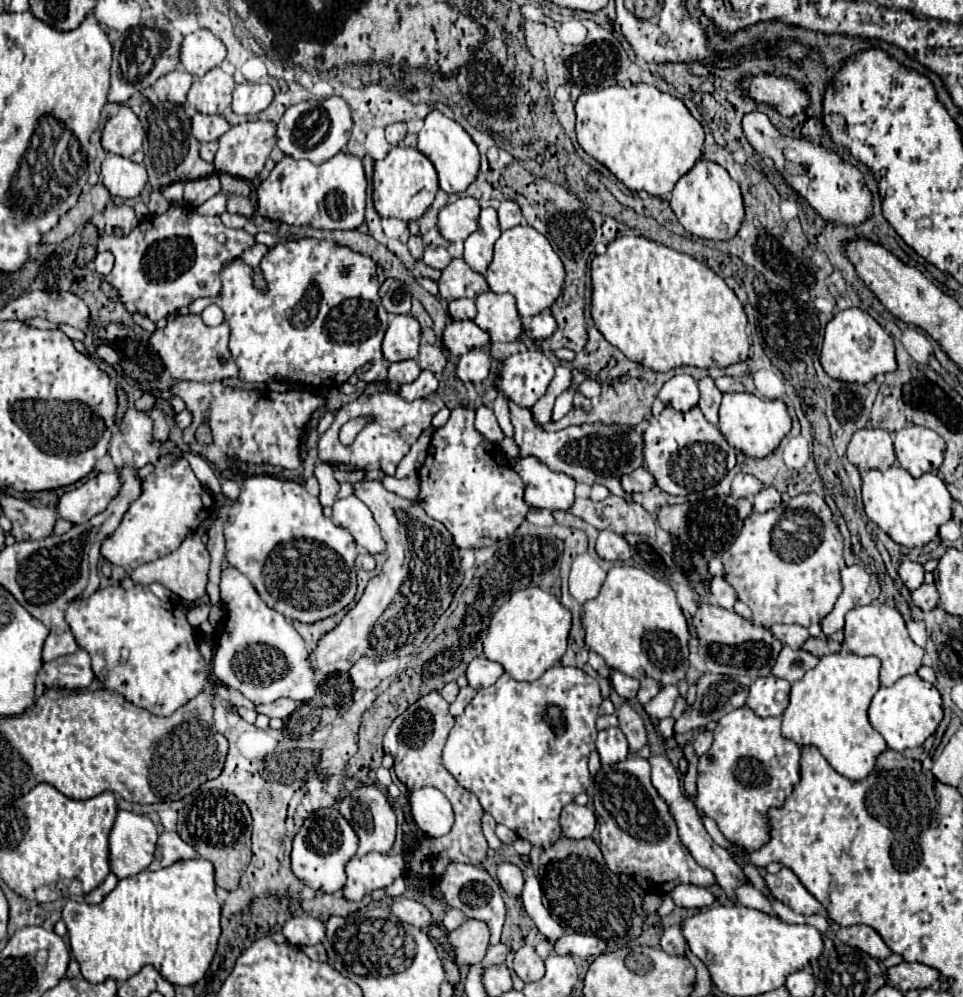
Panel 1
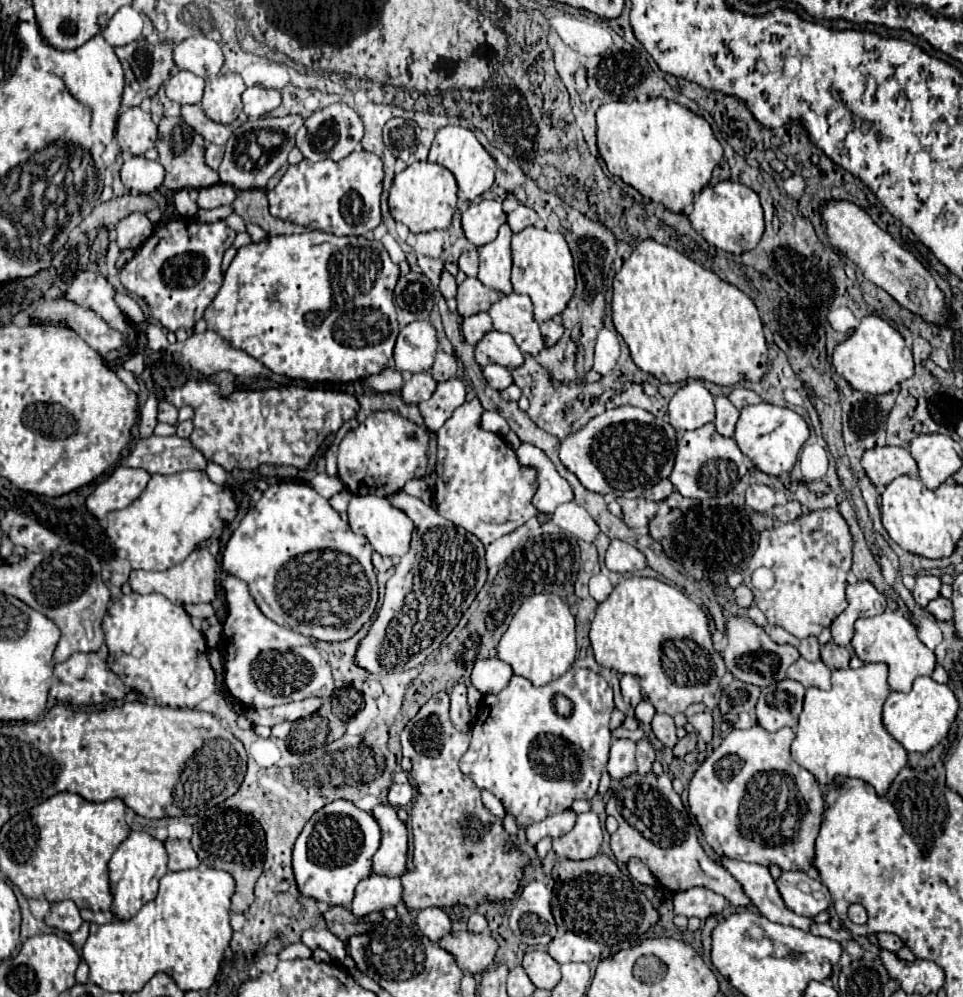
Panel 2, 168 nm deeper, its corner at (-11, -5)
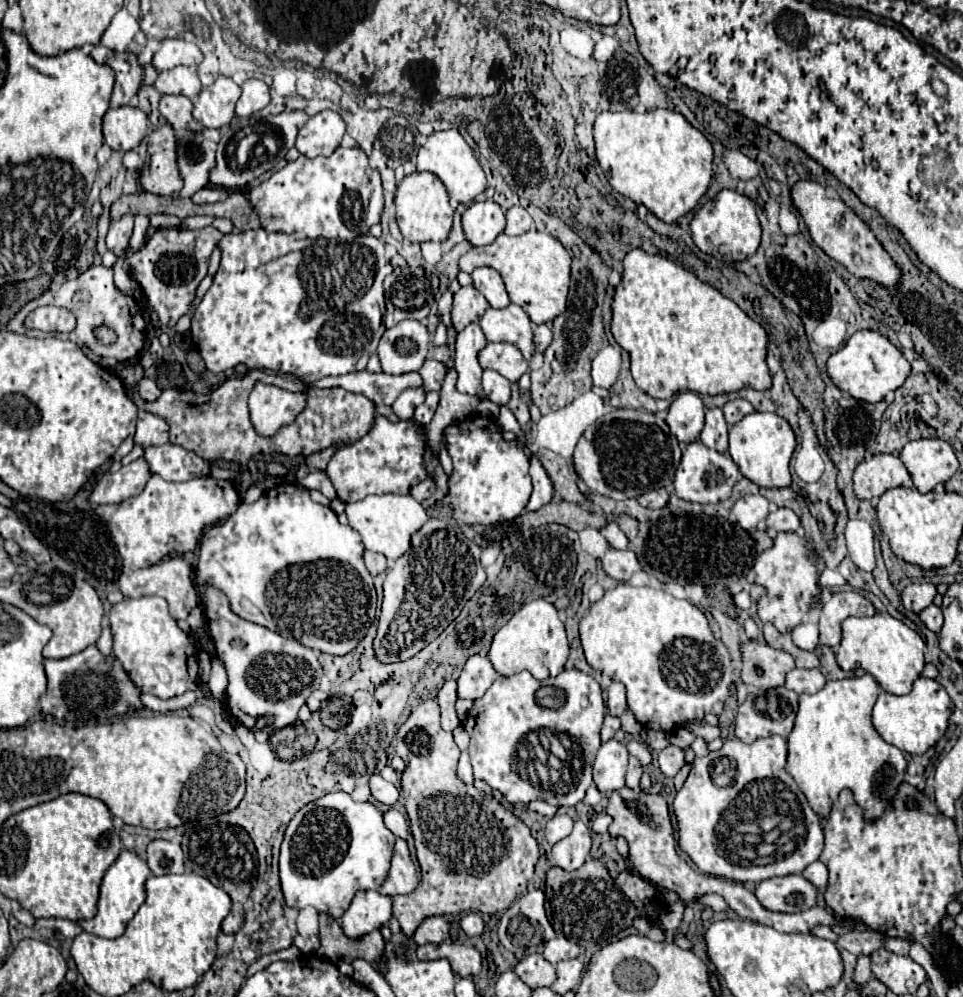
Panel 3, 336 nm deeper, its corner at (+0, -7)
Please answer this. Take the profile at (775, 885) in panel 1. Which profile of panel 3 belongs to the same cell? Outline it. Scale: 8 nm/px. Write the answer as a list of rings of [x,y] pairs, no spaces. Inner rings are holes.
[[[802,875],[770,877],[758,883],[754,895],[768,911],[798,913],[816,905],[816,887]]]

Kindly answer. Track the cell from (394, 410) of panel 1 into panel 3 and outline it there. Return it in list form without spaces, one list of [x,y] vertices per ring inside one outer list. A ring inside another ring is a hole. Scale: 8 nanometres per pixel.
[[[376,415],[372,429],[364,437],[338,447],[328,461],[326,473],[338,493],[338,499],[342,499],[344,503],[352,503],[376,493],[408,493],[410,485],[426,479],[422,461],[424,439],[424,435],[416,433],[414,421],[390,423],[386,417]]]

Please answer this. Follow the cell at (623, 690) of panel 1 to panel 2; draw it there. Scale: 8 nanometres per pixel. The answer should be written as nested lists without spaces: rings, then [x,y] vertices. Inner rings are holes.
[[[623,675],[623,679],[621,679],[621,693],[623,693],[625,703],[629,703],[631,707],[635,707],[643,699],[639,681],[633,675]]]

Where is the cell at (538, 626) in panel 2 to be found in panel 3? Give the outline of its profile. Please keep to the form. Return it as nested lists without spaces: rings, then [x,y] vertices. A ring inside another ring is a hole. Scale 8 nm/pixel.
[[[534,599],[526,603],[504,627],[496,631],[488,657],[500,675],[514,675],[526,669],[536,681],[556,677],[568,659],[568,639],[556,607],[546,599]]]

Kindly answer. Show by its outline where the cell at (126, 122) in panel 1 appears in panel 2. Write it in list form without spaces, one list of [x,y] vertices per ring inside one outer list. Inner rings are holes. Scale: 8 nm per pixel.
[[[129,107],[119,113],[117,119],[117,143],[125,153],[143,155],[147,149],[155,147],[157,125],[151,119],[151,113],[145,113],[141,107]]]

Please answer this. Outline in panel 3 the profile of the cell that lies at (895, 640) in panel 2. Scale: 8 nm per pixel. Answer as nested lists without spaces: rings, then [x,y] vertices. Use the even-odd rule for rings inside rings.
[[[876,613],[874,617],[848,617],[842,623],[842,643],[836,649],[836,659],[844,671],[862,667],[880,683],[884,691],[904,695],[922,673],[924,649],[926,645],[916,631],[890,615]]]

